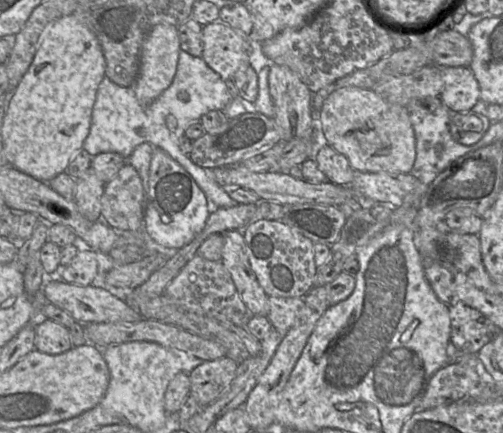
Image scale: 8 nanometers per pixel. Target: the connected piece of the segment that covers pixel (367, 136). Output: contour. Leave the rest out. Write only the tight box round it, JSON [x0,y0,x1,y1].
[319,86,416,173]

